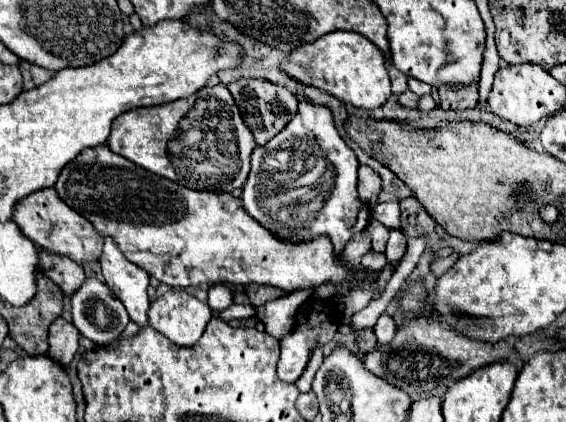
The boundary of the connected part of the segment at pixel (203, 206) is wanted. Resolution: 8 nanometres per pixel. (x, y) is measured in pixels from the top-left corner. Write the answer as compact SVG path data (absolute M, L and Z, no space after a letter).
M108 145L84 149L60 171L54 189L70 209L86 217L100 235L112 237L132 263L144 267L144 271L154 275L160 283L170 287L200 287L222 281L232 285L262 283L296 291L256 309L256 317L264 323L266 333L276 339L292 331L296 309L310 295L298 289L314 289L328 281L348 289L364 285L364 273L356 279L338 263L338 257L332 255L330 239L300 243L300 247L280 243L272 239L272 235L240 207L240 199L230 193L186 189L136 167L132 161L112 153Z

